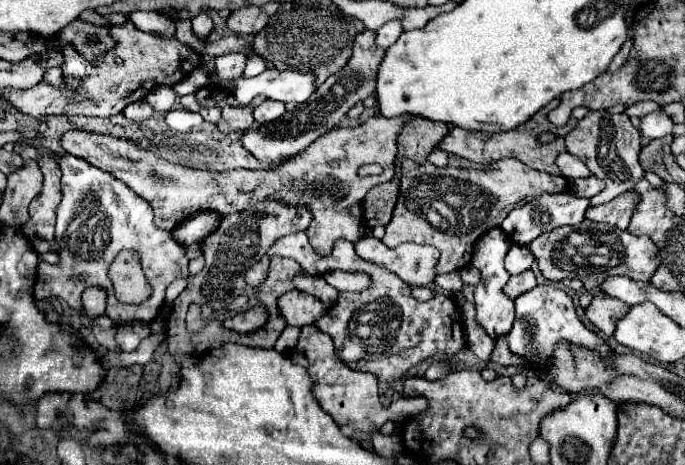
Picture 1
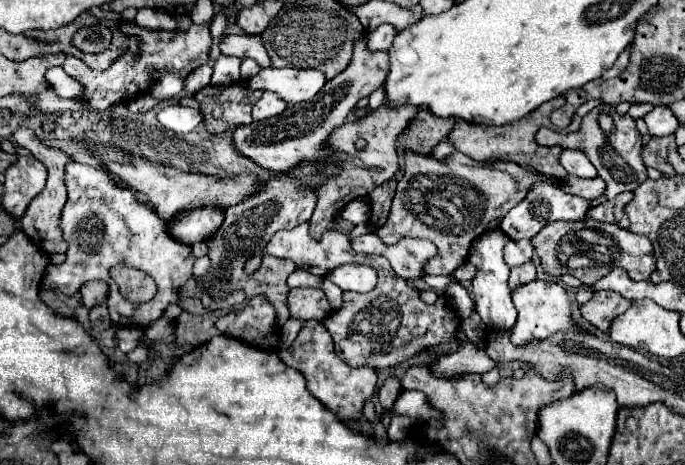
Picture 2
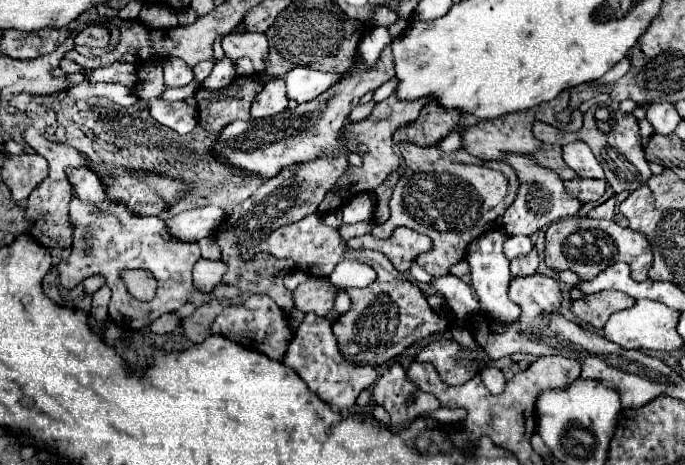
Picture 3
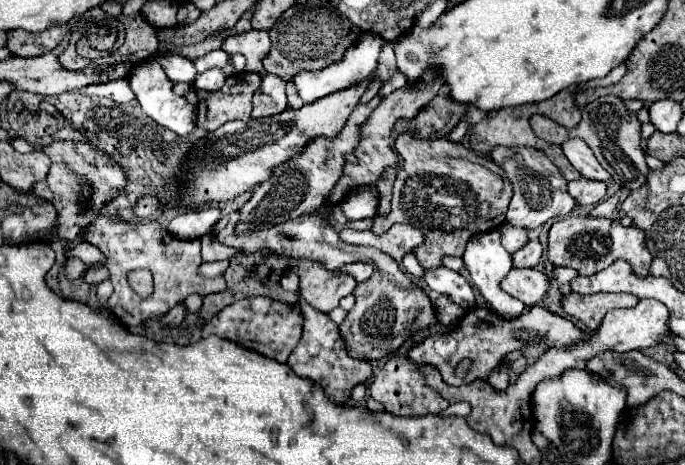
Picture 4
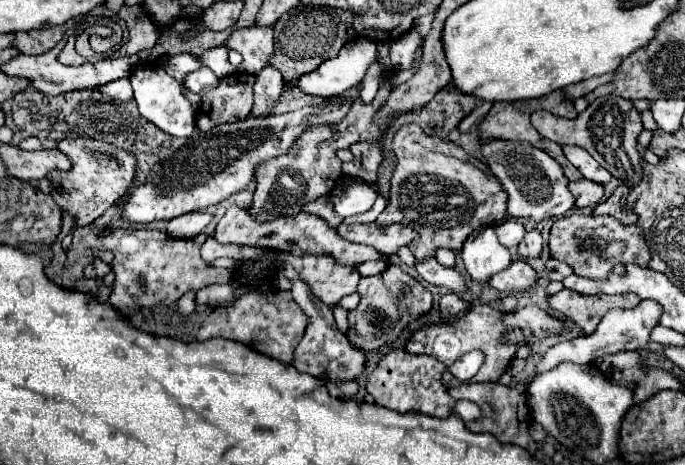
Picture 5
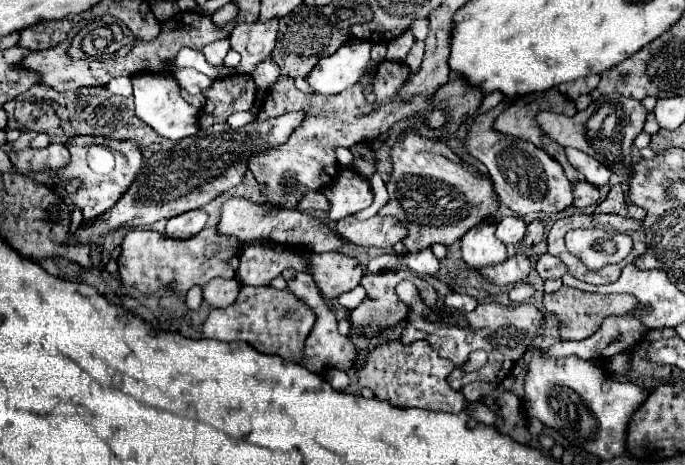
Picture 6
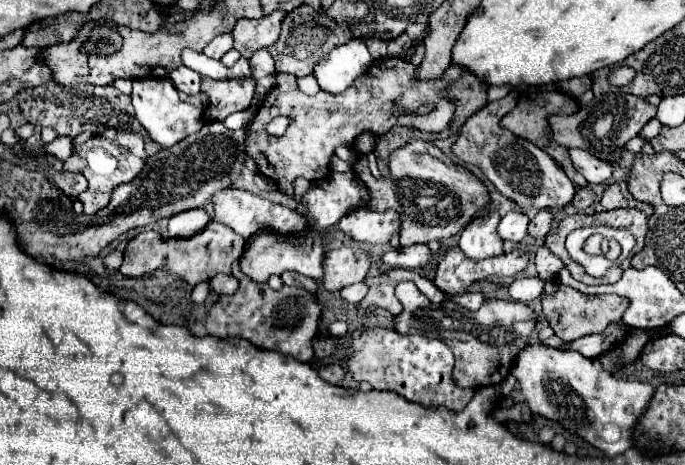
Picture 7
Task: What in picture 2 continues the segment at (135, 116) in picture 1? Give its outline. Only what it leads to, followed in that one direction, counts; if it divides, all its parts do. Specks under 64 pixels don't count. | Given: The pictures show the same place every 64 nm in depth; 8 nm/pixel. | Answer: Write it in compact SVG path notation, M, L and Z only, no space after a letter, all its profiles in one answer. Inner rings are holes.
M138 96L136 100L130 100L130 102L128 102L128 110L130 110L130 112L140 112L140 114L144 114L144 112L152 110L156 104L158 104L158 102L156 102L152 96Z

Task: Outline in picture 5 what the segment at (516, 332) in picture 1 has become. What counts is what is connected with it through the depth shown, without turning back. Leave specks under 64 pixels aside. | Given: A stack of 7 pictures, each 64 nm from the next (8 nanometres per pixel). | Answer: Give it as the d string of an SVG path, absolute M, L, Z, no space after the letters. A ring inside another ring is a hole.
M514 260L504 272L498 272L490 280L492 288L500 292L510 292L510 294L520 294L524 290L534 288L536 284L538 284L538 274L524 260Z

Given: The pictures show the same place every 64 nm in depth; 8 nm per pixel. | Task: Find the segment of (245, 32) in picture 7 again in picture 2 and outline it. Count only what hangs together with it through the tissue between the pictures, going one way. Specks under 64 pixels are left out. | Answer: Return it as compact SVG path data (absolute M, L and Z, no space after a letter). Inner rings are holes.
M240 34L240 36L224 36L222 42L218 44L220 52L224 56L238 56L238 58L252 58L256 60L262 68L270 66L268 54L264 52L264 44L260 44L258 36L248 36L248 34Z

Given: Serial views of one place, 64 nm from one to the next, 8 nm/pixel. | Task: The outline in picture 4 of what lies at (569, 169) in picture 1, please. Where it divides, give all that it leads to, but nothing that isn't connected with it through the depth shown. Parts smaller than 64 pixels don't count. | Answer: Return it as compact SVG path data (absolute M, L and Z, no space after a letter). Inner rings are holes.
M572 138L568 142L562 144L564 156L570 160L570 164L584 176L584 178L592 178L592 180L600 180L610 184L612 178L608 176L608 172L598 164L596 156L592 154L592 150L588 148L588 144L580 138Z

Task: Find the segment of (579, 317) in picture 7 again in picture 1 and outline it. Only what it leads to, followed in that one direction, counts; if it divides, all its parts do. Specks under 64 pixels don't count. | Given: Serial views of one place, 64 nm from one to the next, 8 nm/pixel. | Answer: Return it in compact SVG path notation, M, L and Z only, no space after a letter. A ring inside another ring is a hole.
M600 292L594 296L592 304L586 308L586 316L598 330L602 330L606 336L612 336L618 320L628 310L630 310L628 304L624 304L620 300L612 300L612 296Z

